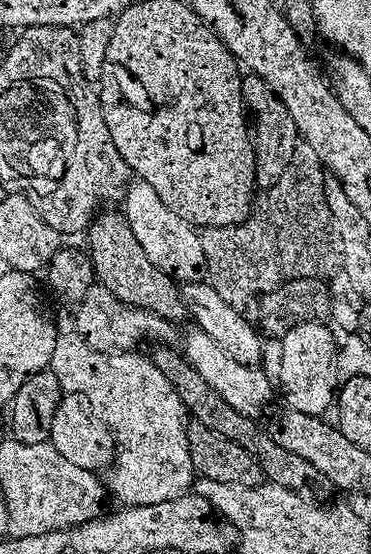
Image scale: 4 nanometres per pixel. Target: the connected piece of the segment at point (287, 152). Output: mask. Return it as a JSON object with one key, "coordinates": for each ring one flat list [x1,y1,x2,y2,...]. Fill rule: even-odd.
{"coordinates":[[258,81,248,86,245,90,247,102,247,114,251,120,253,134,255,136,255,181,254,190,265,193,285,177,289,169,289,161,293,161,293,153,297,153,301,142,301,124,293,109,266,82],[300,131,300,135,299,135]]}

